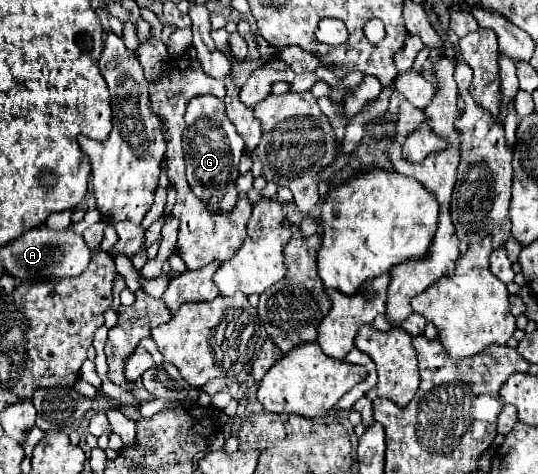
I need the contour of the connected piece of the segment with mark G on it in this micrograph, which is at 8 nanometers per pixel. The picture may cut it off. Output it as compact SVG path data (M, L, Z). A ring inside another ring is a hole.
M212 94L194 96L186 108L186 134L184 134L184 152L186 152L186 176L190 188L196 196L210 202L214 208L232 208L236 202L238 192L234 190L234 180L238 176L238 162L242 156L244 142L238 138L236 128L230 124L224 102ZM198 132L204 134L208 140L198 142Z

